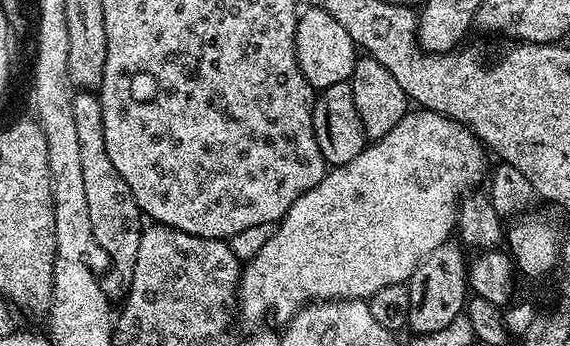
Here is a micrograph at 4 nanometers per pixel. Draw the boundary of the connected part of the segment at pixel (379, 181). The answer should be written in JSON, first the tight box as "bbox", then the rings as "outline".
{"bbox":[237,109,488,324],"outline":[[[411,109],[402,117],[400,124],[396,124],[396,128],[392,128],[392,132],[388,132],[388,136],[373,139],[363,148],[360,156],[356,156],[356,160],[348,160],[348,164],[327,169],[320,184],[316,184],[316,188],[304,192],[304,196],[300,196],[296,200],[296,204],[292,204],[292,208],[288,208],[288,212],[282,217],[281,222],[274,226],[274,235],[267,240],[264,248],[260,248],[260,252],[256,252],[254,257],[245,263],[242,281],[238,283],[237,309],[240,311],[241,317],[243,314],[248,321],[258,322],[261,318],[268,317],[269,314],[275,314],[280,320],[279,323],[285,324],[293,318],[297,310],[312,302],[332,302],[336,298],[368,300],[373,294],[380,292],[380,288],[384,288],[388,284],[409,283],[412,272],[416,272],[416,268],[428,256],[428,252],[440,248],[440,244],[451,241],[452,231],[455,229],[458,217],[460,199],[467,192],[473,191],[477,187],[474,185],[481,178],[483,181],[487,177],[486,157],[488,154],[482,141],[474,135],[470,127],[462,125],[454,118],[437,114],[431,110]]]}

